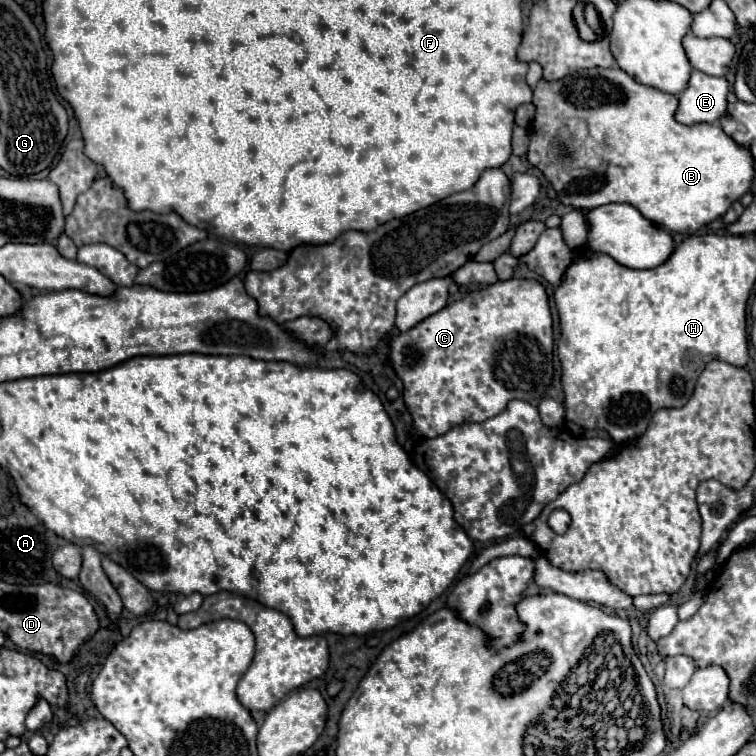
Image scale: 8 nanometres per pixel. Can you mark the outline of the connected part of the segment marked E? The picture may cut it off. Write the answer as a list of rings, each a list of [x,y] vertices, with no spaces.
[[[693,71],[687,89],[679,95],[675,119],[683,125],[717,123],[727,113],[729,83],[725,77],[711,77]]]

